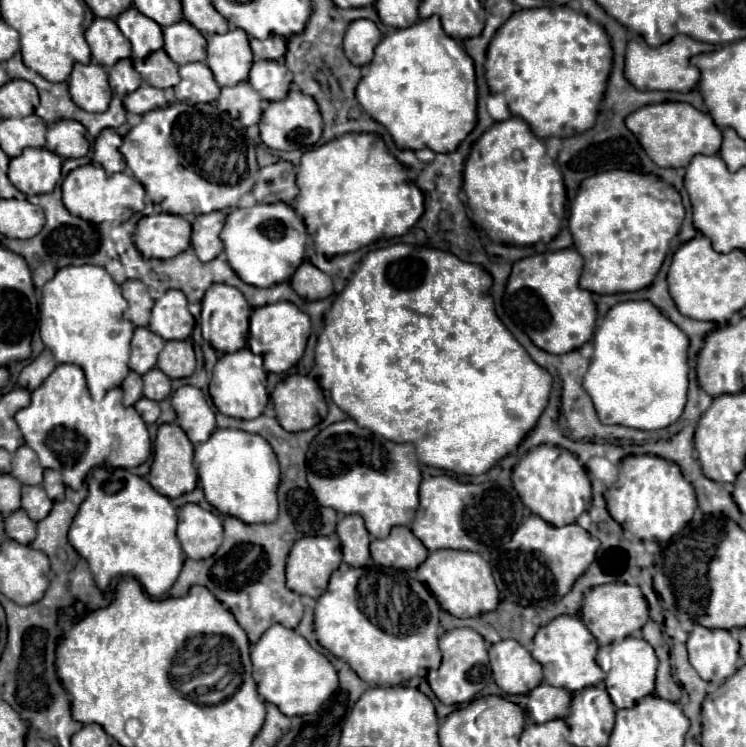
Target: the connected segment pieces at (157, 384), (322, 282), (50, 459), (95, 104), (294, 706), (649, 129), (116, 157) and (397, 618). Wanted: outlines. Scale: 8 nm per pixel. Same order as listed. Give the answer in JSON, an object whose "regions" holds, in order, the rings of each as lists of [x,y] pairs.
{"regions":[[[[152,368],[150,372],[146,372],[142,376],[144,380],[144,396],[150,400],[164,400],[166,396],[170,396],[170,378],[164,376],[164,372],[160,372],[158,368]]],[[[304,262],[294,272],[290,284],[296,290],[296,294],[304,300],[322,300],[332,294],[332,278],[310,262]]],[[[58,364],[56,370],[40,384],[40,388],[32,392],[30,406],[16,414],[16,422],[24,434],[26,444],[38,454],[40,466],[62,472],[64,484],[72,490],[80,490],[86,474],[94,468],[136,468],[144,464],[152,452],[146,424],[134,406],[124,406],[120,388],[108,390],[100,402],[94,402],[86,388],[84,372],[76,364]]],[[[76,64],[70,78],[70,96],[86,112],[104,112],[110,104],[112,90],[106,70],[100,64]]],[[[280,624],[268,628],[268,632],[264,632],[264,636],[252,646],[252,666],[258,694],[266,702],[276,704],[286,716],[316,712],[338,684],[338,676],[330,660],[324,654],[316,652],[306,642],[306,638]]],[[[662,102],[638,108],[626,118],[626,128],[640,140],[644,152],[662,168],[684,168],[696,154],[716,154],[722,144],[714,120],[686,102]]],[[[106,128],[104,132],[100,132],[100,136],[94,142],[92,162],[100,164],[108,174],[124,172],[126,160],[120,152],[120,144],[122,144],[122,138],[116,134],[116,130]]],[[[340,566],[330,576],[330,584],[326,592],[318,598],[314,628],[322,648],[326,648],[336,658],[348,662],[348,666],[364,680],[374,682],[376,686],[398,686],[420,670],[430,670],[440,666],[440,650],[438,650],[438,612],[440,606],[432,592],[412,578],[404,570],[368,566],[368,568],[352,568]]]]}

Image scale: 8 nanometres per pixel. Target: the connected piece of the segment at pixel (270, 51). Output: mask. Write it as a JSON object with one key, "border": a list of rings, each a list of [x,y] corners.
{"border":[[[270,36],[268,40],[250,38],[250,46],[254,52],[254,60],[280,60],[286,52],[286,38],[284,36]]]}

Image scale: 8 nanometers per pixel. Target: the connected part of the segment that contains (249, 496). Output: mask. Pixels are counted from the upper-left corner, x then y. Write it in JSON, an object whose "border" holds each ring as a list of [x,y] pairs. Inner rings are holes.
{"border":[[[232,428],[216,430],[204,444],[196,444],[194,464],[208,504],[212,504],[220,514],[236,516],[248,524],[272,522],[276,518],[280,466],[270,444],[262,436]]]}

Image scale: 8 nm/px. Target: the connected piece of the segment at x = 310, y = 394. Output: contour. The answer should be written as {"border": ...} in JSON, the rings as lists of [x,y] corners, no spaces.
{"border":[[[292,374],[292,376],[286,376],[284,380],[280,380],[272,392],[272,402],[274,402],[274,410],[276,410],[276,418],[278,418],[280,426],[288,432],[310,430],[312,426],[316,426],[320,422],[320,414],[316,408],[320,398],[322,398],[322,392],[320,392],[316,380],[312,380],[308,376]]]}

